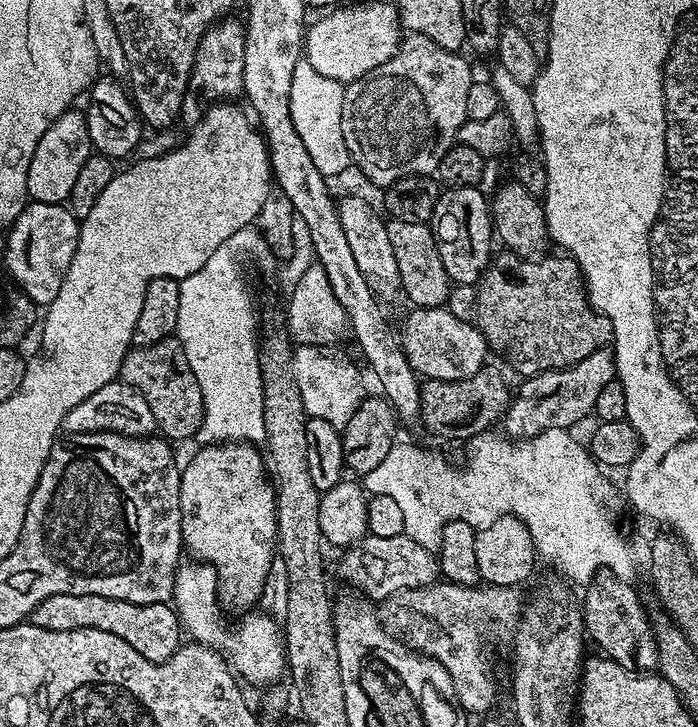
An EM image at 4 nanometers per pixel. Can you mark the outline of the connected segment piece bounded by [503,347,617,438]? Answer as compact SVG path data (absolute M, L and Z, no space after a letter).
M599 348L594 354L590 354L590 358L582 358L582 362L574 366L559 368L553 372L539 372L537 376L527 377L517 392L515 389L503 423L516 438L537 436L551 428L571 429L572 424L593 415L598 393L614 379L617 379L617 374L613 349Z

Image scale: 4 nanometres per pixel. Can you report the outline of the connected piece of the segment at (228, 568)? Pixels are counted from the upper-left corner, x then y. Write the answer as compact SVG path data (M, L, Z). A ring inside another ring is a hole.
M243 442L205 444L183 465L180 473L180 509L184 548L192 551L197 561L209 564L216 571L218 600L233 608L236 614L251 609L264 592L268 571L277 555L276 547L276 494L264 466L259 447Z

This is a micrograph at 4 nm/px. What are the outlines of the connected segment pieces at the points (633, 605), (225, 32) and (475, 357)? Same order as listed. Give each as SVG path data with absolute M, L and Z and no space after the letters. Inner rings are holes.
M600 574L591 584L587 585L585 596L582 596L582 607L584 609L584 631L587 639L592 640L601 648L607 659L618 662L626 670L637 674L648 674L658 665L658 646L656 635L652 633L652 622L649 613L644 613L644 604L640 596L628 585L627 579L615 574Z
M232 19L217 21L199 40L187 94L180 107L179 119L182 124L184 120L185 129L190 130L202 119L206 105L237 99L244 91L245 27L241 21L239 23Z
M447 308L413 309L400 330L404 354L417 375L429 380L458 381L485 367L490 349L475 323L455 318Z

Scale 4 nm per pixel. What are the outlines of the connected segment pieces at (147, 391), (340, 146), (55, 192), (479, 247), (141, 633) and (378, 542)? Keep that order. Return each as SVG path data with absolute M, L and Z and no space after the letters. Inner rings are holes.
M169 338L150 346L129 348L120 367L119 379L146 398L146 406L150 406L150 414L154 414L161 437L172 442L191 441L195 437L204 417L202 390L198 378L194 378L194 370L190 370L190 362L186 362L179 340Z
M306 58L294 66L294 82L290 82L290 114L294 118L294 130L298 130L298 138L306 142L306 150L310 150L314 166L318 166L325 178L340 176L350 168L346 142L342 138L344 90L345 85L341 81L318 74Z
M76 111L63 112L38 141L38 146L34 149L34 158L30 158L28 171L29 201L64 204L70 200L78 174L86 166L86 160L94 153L88 133L87 115L83 111Z
M479 187L449 188L441 191L430 221L442 266L446 266L448 279L458 284L476 284L494 255L490 200L480 191Z
M54 594L46 602L34 606L30 622L42 630L106 630L106 634L118 634L142 658L155 664L166 662L180 649L182 643L182 625L175 607L168 604L135 604L118 598L102 598L98 594Z
M371 534L353 544L351 547L345 547L342 554L344 557L340 560L340 576L357 593L363 594L373 602L383 602L390 596L396 596L406 590L415 588L425 588L427 584L437 583L440 576L440 562L435 555L430 554L430 549L426 546L418 546L409 536L395 536L394 538L378 538Z

